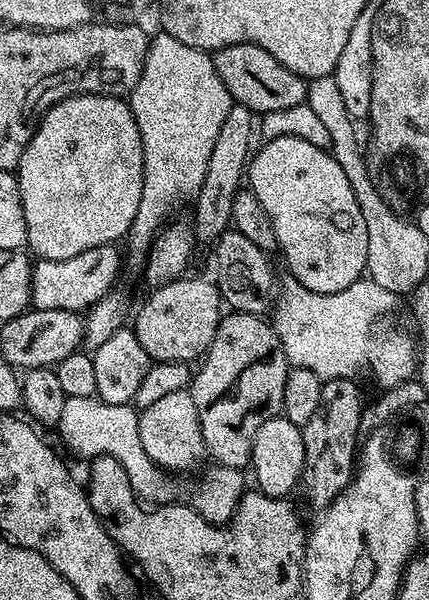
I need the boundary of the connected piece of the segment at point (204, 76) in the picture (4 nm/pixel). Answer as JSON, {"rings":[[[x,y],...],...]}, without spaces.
{"rings":[[[164,32],[158,35],[158,38],[154,37],[149,43],[141,78],[127,98],[129,107],[133,109],[135,124],[139,128],[139,136],[143,140],[143,196],[139,196],[139,212],[135,212],[135,220],[127,235],[129,250],[138,260],[148,255],[153,241],[176,215],[173,213],[180,206],[188,207],[196,198],[207,174],[208,160],[211,159],[219,128],[234,104],[233,97],[223,86],[223,80],[219,78],[219,72],[215,70],[215,64],[208,53],[196,50],[193,47],[196,45],[190,44],[186,39]]]}

